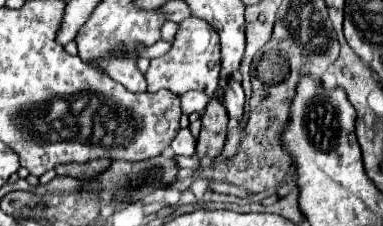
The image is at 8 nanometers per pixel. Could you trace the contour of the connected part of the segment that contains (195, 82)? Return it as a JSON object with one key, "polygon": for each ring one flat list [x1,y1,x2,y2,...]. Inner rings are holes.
{"polygon":[[191,16,181,22,171,50,165,56,151,60,151,66,145,72,147,90,157,92,159,88,167,88,177,96,181,96,183,92,189,92,189,90,201,90,207,96,213,96,219,88,219,70,221,70,219,58,221,56,219,56,217,32,205,20]]}

